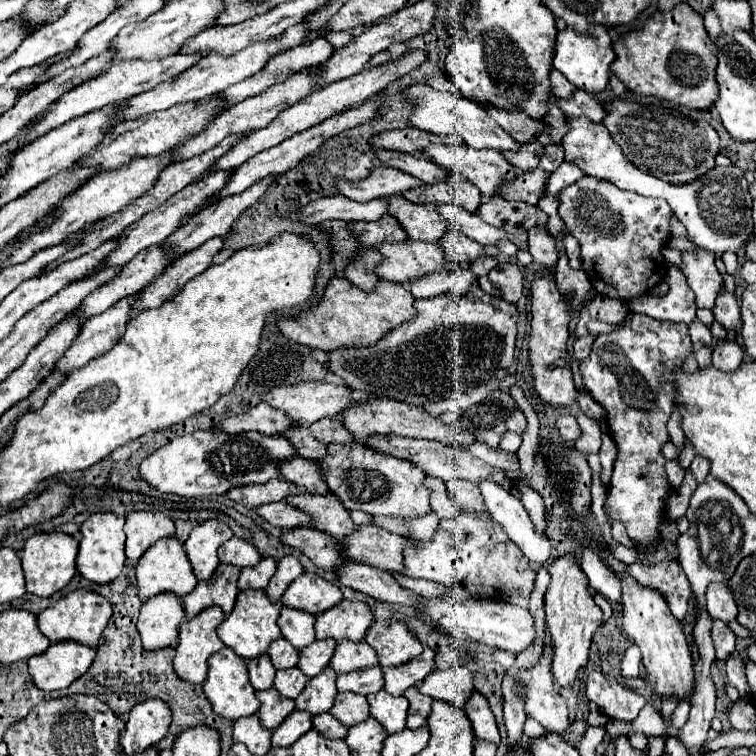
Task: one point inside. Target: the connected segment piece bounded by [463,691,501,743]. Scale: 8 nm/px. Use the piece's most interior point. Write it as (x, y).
(477, 710)

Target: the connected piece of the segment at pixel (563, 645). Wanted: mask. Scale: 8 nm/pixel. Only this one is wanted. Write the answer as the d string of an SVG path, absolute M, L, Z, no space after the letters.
M565 553L553 559L549 565L551 583L545 593L545 613L547 613L547 631L551 635L551 645L555 649L553 655L553 679L555 683L567 687L573 685L577 671L587 663L591 637L603 623L603 611L595 603L595 597L589 593L587 575L579 565L577 553Z

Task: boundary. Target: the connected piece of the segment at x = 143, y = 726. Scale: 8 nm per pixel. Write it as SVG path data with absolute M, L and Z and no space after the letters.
M147 699L135 705L129 713L125 731L121 733L121 747L131 755L157 745L171 725L171 709L163 699Z

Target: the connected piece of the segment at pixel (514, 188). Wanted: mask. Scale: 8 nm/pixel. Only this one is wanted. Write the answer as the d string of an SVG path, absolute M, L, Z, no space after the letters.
M539 167L535 171L529 171L529 173L519 173L517 181L505 183L501 187L501 197L537 205L537 201L541 199L541 193L545 191L547 177L549 177L549 173L539 169Z

